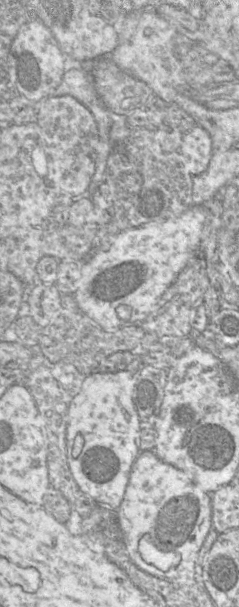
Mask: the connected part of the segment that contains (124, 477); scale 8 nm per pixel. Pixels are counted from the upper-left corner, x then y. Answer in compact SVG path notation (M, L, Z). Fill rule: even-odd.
M145 333L126 370L87 376L80 392L69 404L66 431L69 469L81 493L91 497L97 504L114 510L122 503L133 464L140 453L141 421L133 403L135 374L145 366L140 356L158 341L155 333ZM77 435L84 438L84 446L81 454L73 458L72 450Z

